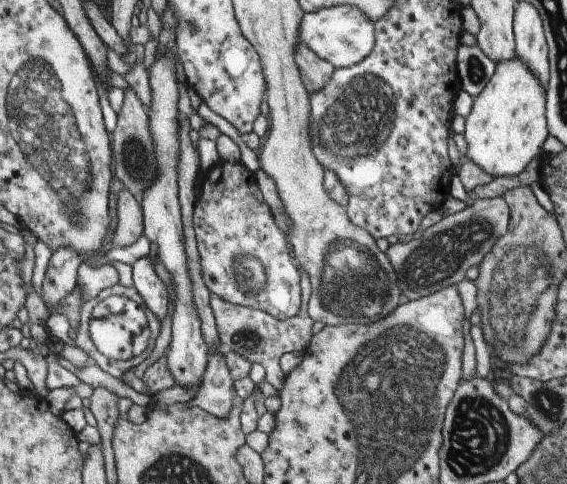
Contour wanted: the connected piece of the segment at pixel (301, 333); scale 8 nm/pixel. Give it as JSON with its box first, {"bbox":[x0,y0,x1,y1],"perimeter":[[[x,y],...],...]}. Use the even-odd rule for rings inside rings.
{"bbox":[210,293,313,390],"perimeter":[[[210,293],[210,308],[214,313],[219,340],[225,351],[236,352],[238,356],[246,358],[252,364],[261,364],[267,374],[266,380],[281,390],[287,375],[280,369],[279,360],[286,352],[294,350],[304,351],[312,340],[313,320],[308,316],[306,308],[302,306],[300,312],[290,320],[278,320],[263,310],[235,305],[221,296]]]}

